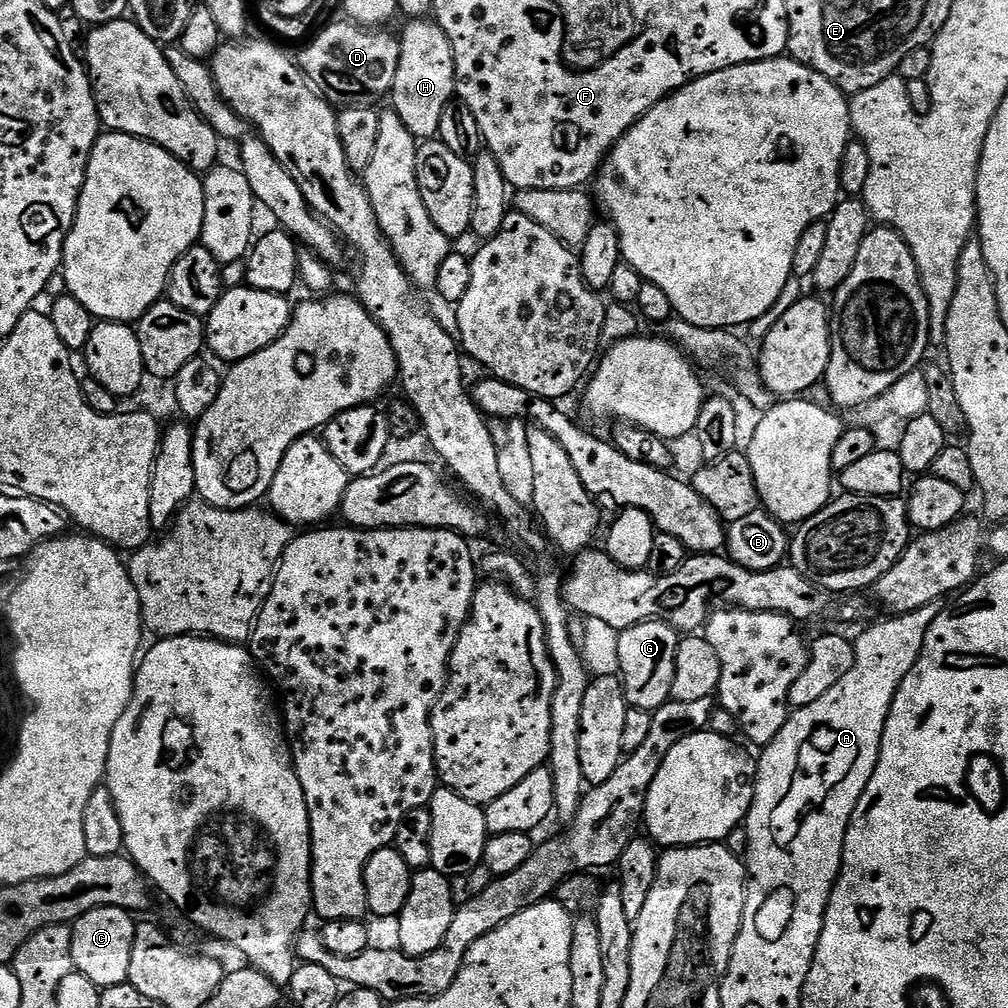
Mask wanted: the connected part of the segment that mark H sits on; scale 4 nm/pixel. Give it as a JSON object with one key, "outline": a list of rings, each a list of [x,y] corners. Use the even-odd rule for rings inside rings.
{"outline":[[[412,18],[407,21],[404,33],[399,33],[400,62],[398,74],[394,78],[394,86],[390,93],[391,107],[400,115],[402,122],[406,122],[406,130],[416,136],[417,141],[423,142],[440,135],[442,110],[452,103],[456,96],[456,63],[454,50],[450,46],[450,38],[440,29],[439,24],[432,18]]]}

